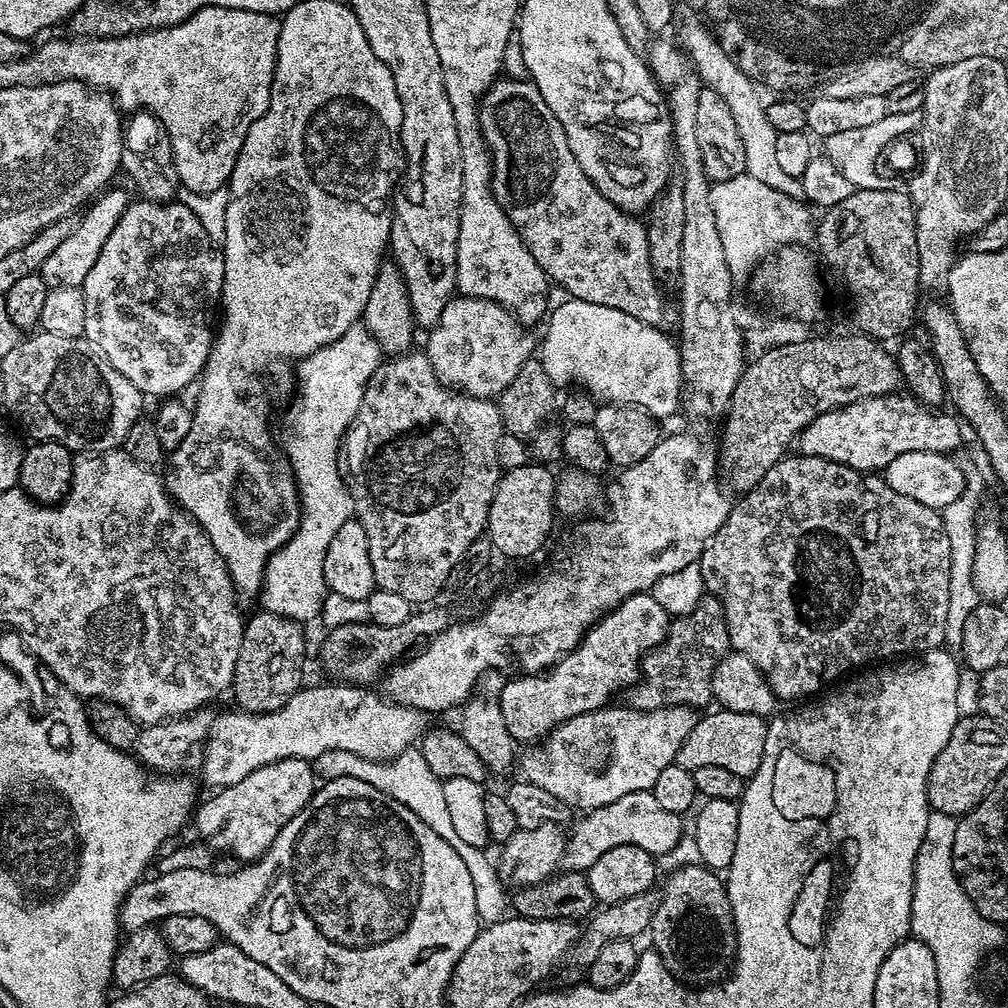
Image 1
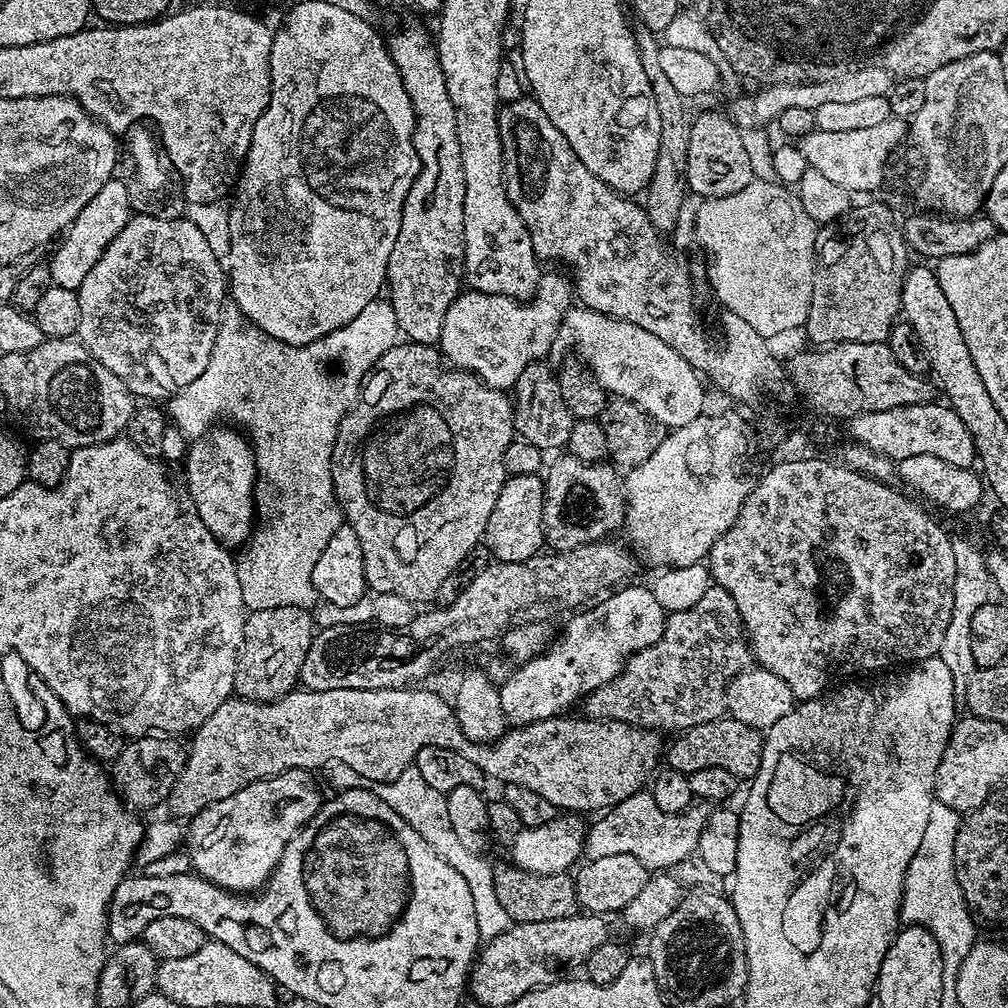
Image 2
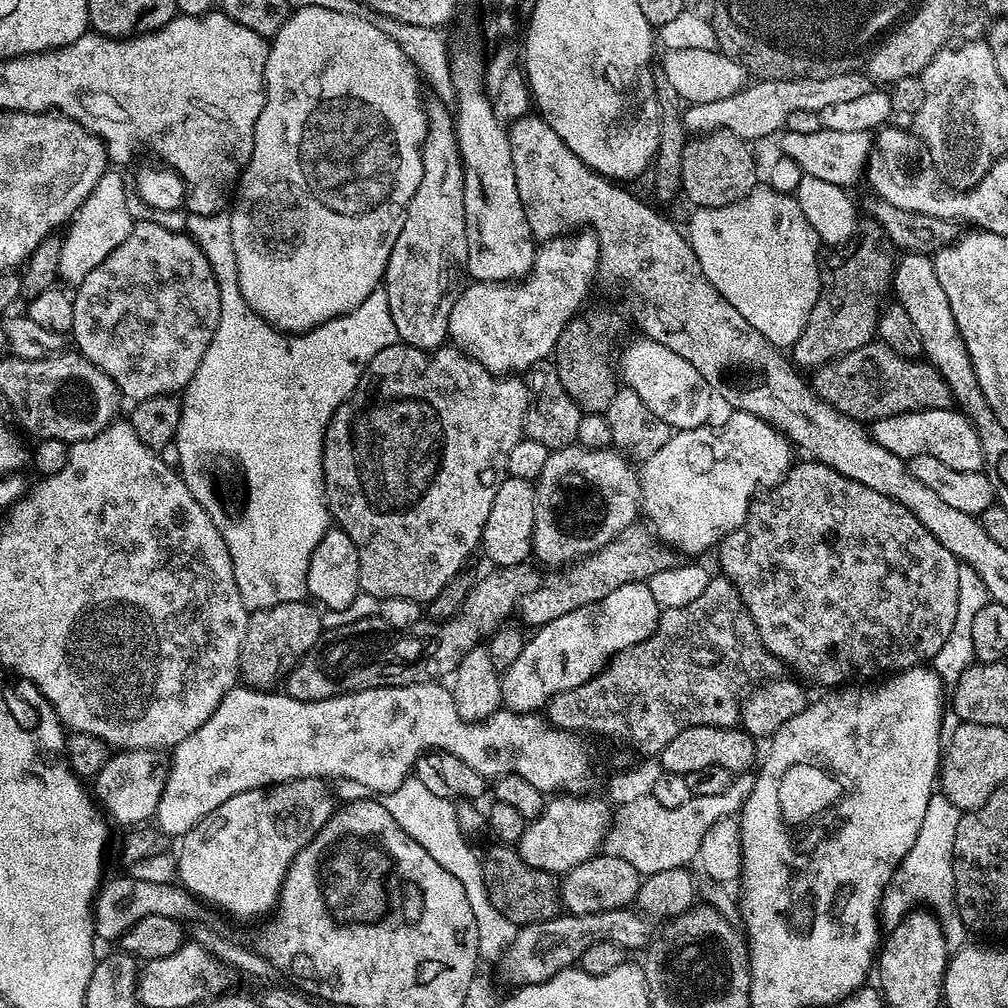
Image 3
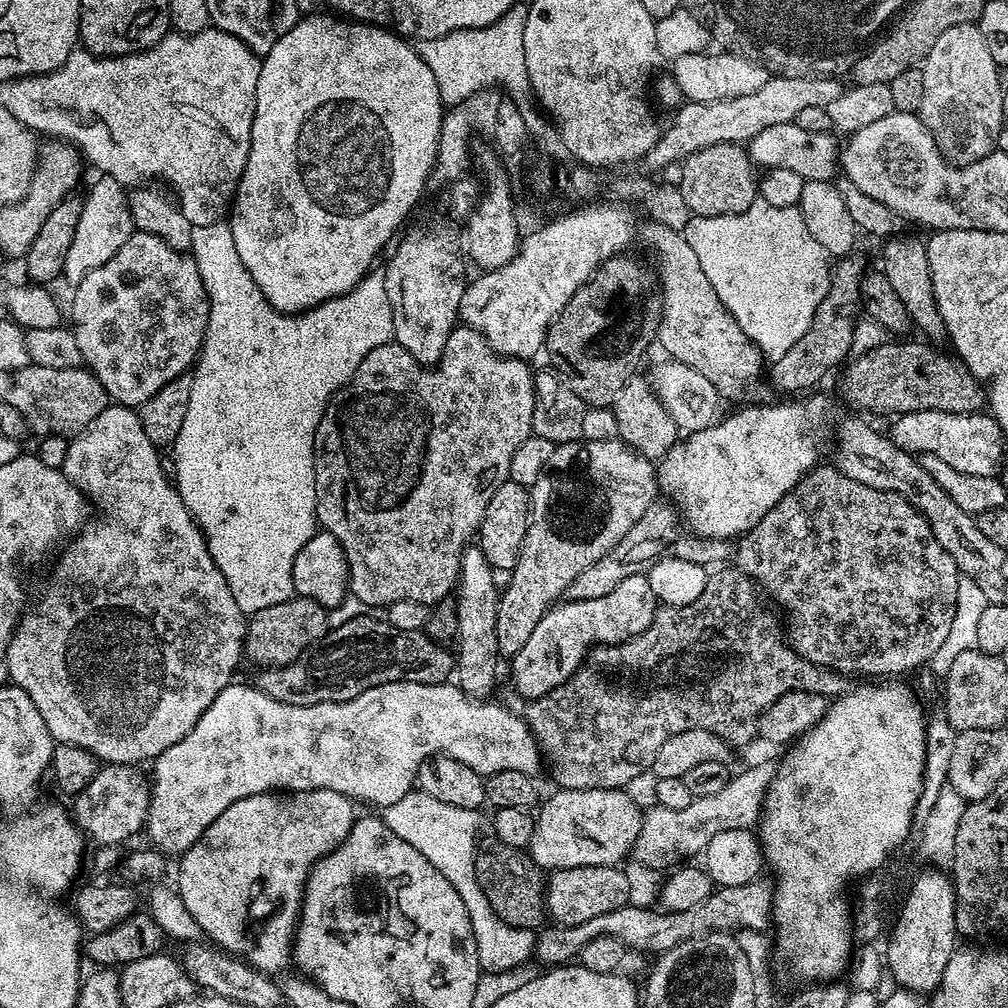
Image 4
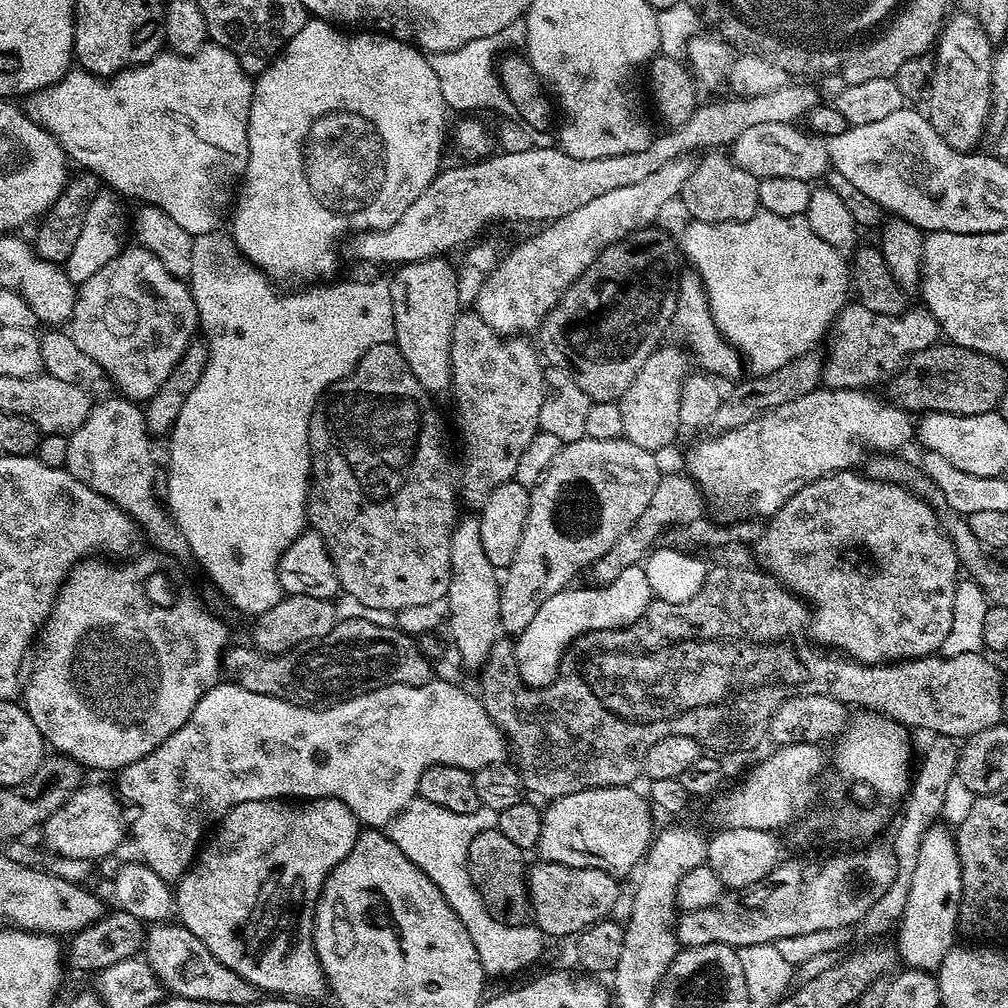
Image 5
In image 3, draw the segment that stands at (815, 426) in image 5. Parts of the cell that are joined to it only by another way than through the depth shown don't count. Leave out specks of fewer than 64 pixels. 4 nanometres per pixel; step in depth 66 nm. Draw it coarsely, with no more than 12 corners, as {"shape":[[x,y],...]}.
{"shape":[[735,410],[673,431],[638,472],[643,515],[681,554],[715,549],[794,463]]}

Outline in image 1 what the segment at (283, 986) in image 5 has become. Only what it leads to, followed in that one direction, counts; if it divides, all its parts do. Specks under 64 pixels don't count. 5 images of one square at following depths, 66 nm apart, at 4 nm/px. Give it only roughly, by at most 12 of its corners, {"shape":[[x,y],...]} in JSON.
{"shape":[[286,758],[195,809],[202,835],[255,862],[318,777]]}

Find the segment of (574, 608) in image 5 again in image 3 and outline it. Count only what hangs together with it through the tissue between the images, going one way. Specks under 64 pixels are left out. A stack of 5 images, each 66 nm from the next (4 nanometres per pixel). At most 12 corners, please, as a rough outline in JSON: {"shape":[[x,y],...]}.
{"shape":[[647,583],[539,625],[502,672],[503,707],[539,713],[650,638]]}

